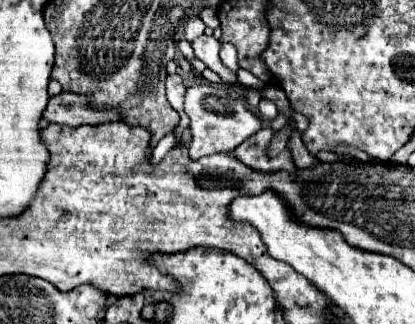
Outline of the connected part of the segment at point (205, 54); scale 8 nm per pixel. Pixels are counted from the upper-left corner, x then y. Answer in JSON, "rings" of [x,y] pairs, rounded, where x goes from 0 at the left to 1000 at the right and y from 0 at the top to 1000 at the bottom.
{"rings":[[[487,105],[482,117],[472,117],[472,123],[463,130],[463,148],[467,148],[472,179],[482,179],[506,216],[516,216],[516,222],[520,222],[525,235],[535,235],[535,241],[549,235],[549,216],[545,216],[545,204],[530,191],[530,173],[525,173],[525,160],[530,160],[530,123],[520,123],[516,111]]]}

